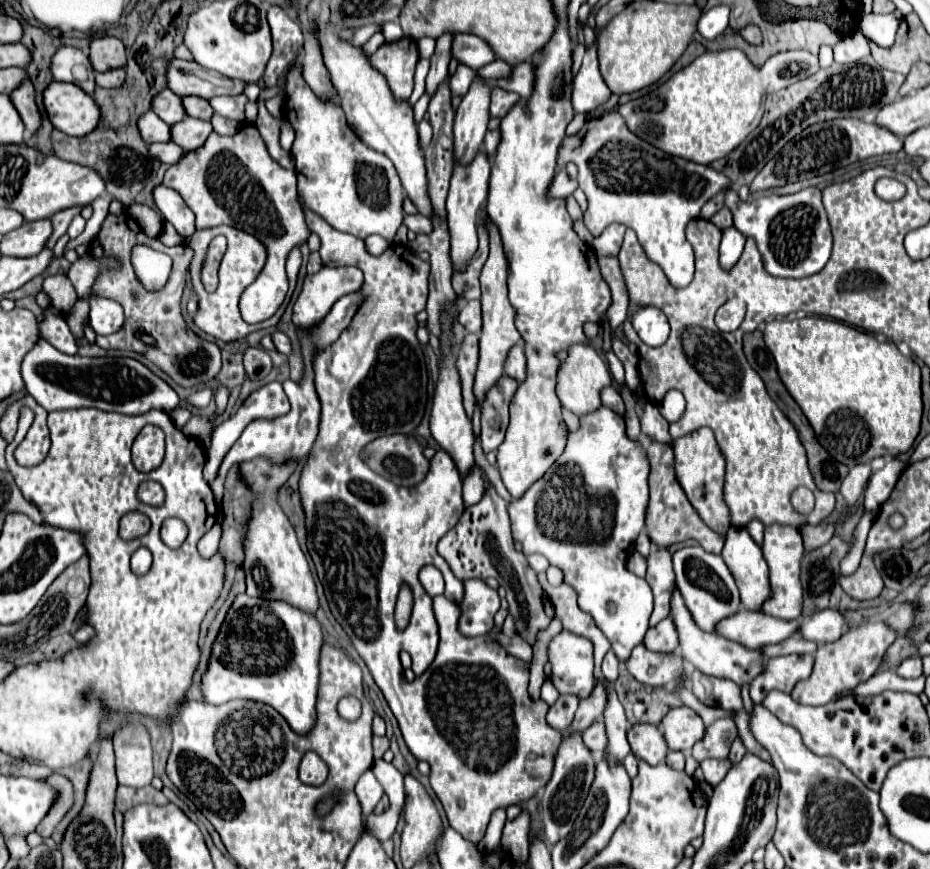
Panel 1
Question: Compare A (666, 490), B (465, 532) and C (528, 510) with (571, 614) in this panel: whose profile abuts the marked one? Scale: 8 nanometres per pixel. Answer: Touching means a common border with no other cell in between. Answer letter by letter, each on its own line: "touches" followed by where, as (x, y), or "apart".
A: apart
B: touches (540, 584)
C: touches (588, 613)

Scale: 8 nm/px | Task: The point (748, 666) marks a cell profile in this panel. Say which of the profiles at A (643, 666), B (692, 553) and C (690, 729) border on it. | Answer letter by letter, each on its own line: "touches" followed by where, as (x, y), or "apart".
A: touches (682, 659)
B: touches (691, 614)
C: apart

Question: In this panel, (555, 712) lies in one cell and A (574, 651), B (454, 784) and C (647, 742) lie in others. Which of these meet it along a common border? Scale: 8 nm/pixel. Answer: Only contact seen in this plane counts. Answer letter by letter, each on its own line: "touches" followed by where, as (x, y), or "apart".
A: touches (571, 695)
B: touches (549, 723)
C: apart

